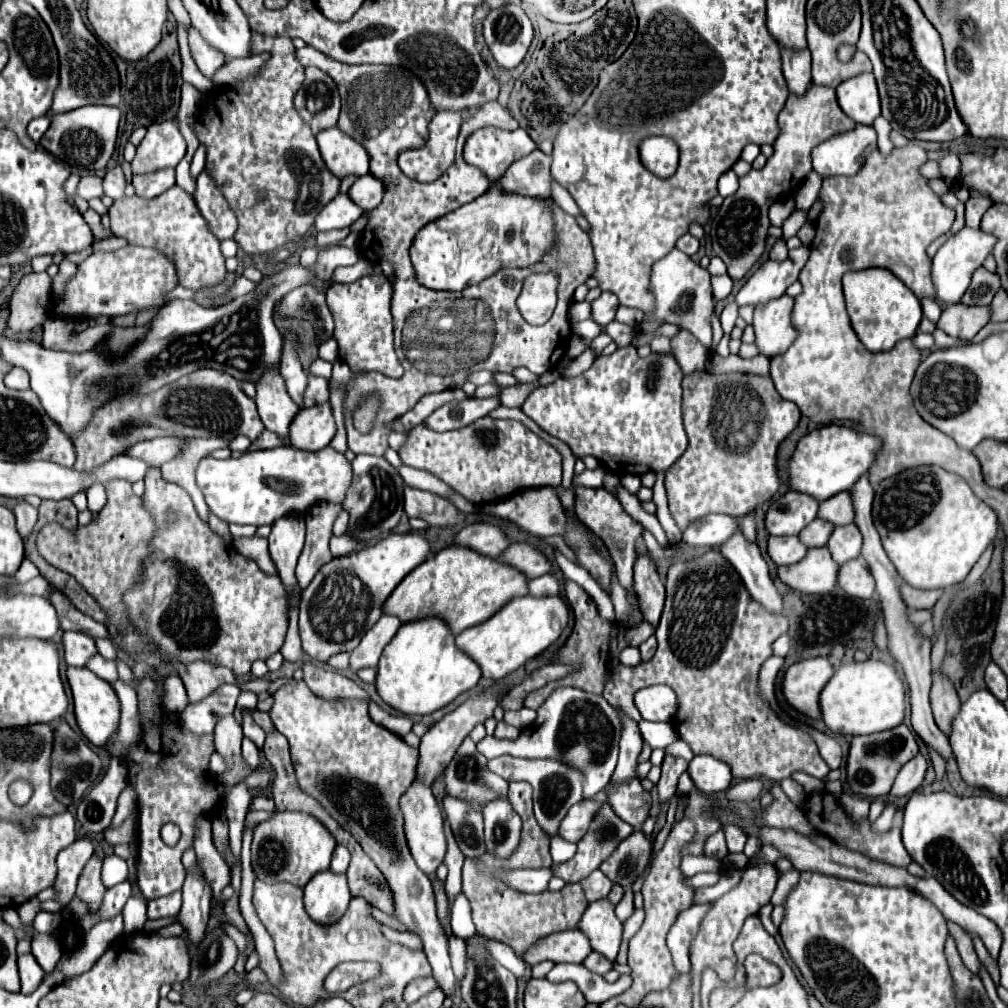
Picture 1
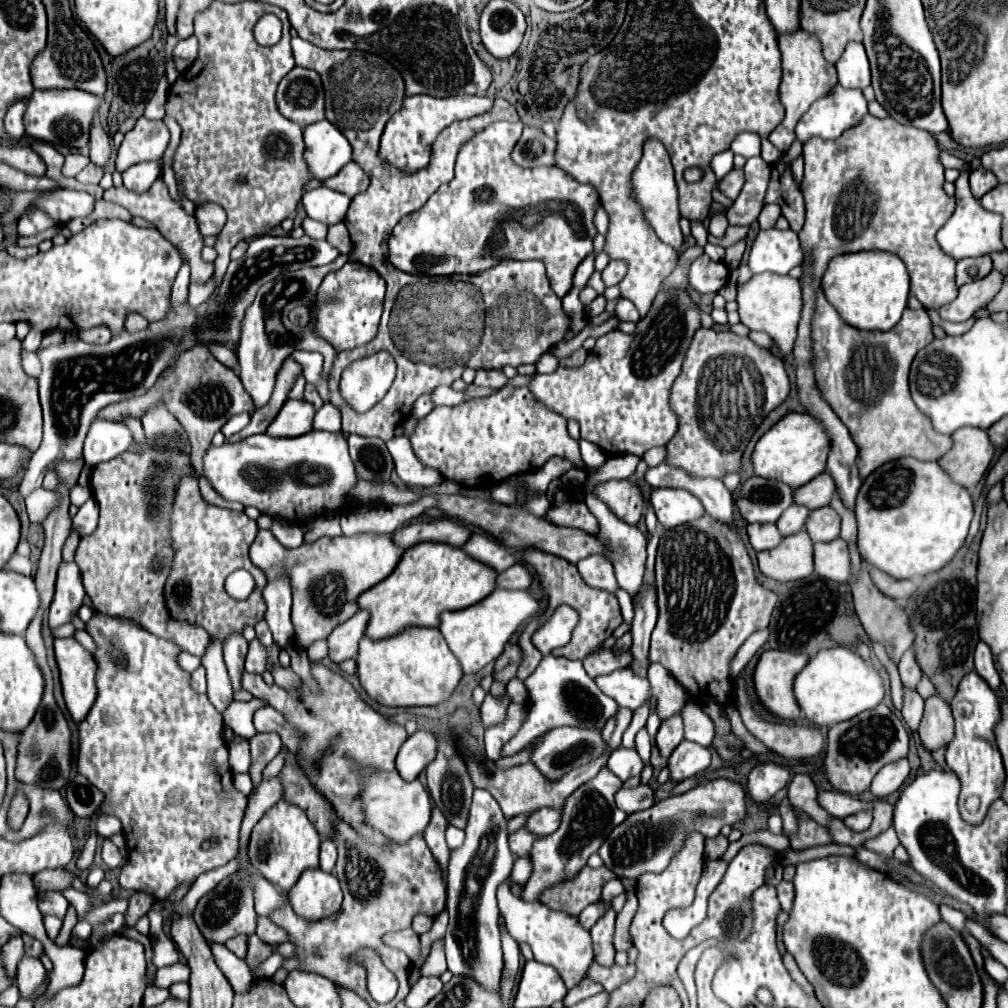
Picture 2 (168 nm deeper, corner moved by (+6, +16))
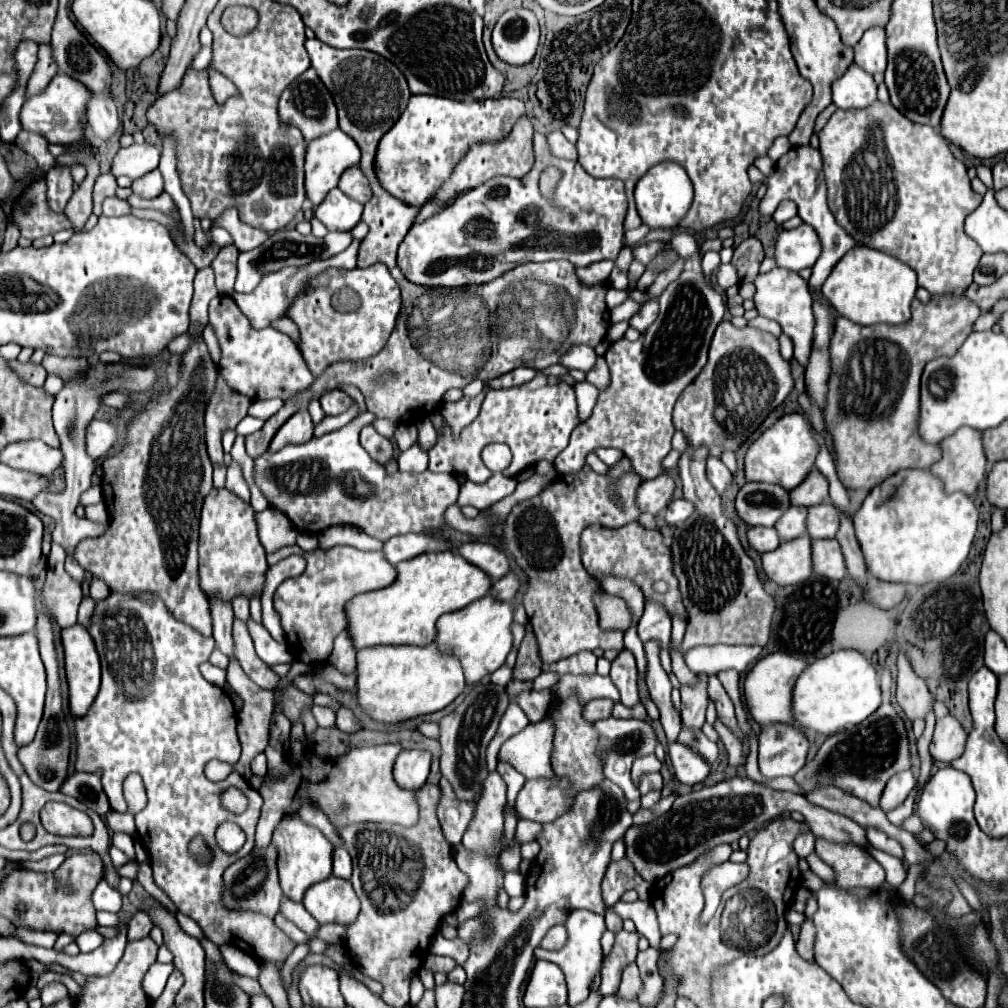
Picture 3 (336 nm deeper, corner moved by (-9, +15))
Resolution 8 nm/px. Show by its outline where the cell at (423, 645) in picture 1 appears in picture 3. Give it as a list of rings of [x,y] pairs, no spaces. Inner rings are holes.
[[[380,645],[360,649],[356,653],[356,695],[362,711],[380,723],[402,723],[420,715],[428,715],[450,705],[466,687],[460,661],[452,655],[442,655],[436,645],[410,647],[410,645]]]

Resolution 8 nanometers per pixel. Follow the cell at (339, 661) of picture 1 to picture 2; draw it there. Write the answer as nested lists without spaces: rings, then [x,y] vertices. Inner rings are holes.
[[[317,640],[313,646],[309,646],[307,648],[307,656],[309,656],[309,660],[317,660],[317,662],[321,662],[325,656],[327,656],[327,640]]]

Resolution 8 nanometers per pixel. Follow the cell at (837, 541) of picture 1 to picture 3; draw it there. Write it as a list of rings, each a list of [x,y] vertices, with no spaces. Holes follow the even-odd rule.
[[[832,503],[808,507],[808,535],[812,539],[830,539],[838,531],[838,509]]]

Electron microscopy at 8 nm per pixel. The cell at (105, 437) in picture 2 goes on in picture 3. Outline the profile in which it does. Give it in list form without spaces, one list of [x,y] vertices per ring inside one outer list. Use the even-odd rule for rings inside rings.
[[[92,419],[92,425],[88,427],[88,437],[86,437],[86,449],[92,459],[98,459],[102,455],[108,455],[110,447],[118,443],[118,433],[114,425],[108,421],[98,421]]]

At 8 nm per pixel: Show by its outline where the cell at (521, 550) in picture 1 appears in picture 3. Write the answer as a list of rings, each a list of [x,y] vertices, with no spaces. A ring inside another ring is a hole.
[[[474,541],[474,543],[464,543],[458,553],[472,565],[484,569],[484,573],[492,575],[492,581],[504,577],[510,571],[508,557],[504,551],[496,549],[492,543],[486,541]]]

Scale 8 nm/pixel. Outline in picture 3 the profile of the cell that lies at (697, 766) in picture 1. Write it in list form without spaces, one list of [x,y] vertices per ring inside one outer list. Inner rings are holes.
[[[670,743],[668,755],[674,767],[674,775],[680,783],[684,785],[696,785],[702,783],[710,771],[710,765],[694,753],[690,747],[680,745],[680,743]]]

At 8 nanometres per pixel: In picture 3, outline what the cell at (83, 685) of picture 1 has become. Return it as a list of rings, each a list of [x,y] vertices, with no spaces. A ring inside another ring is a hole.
[[[82,625],[62,629],[68,701],[74,717],[86,715],[100,689],[100,659],[90,633]]]

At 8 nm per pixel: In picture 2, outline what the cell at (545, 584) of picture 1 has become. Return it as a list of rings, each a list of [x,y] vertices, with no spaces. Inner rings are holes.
[[[515,564],[509,570],[501,572],[497,578],[499,588],[509,588],[509,590],[527,590],[533,582],[533,574],[529,572],[527,566]]]

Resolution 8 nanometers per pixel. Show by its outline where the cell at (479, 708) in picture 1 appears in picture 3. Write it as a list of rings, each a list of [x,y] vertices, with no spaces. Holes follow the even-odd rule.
[[[408,749],[396,757],[394,763],[394,781],[402,789],[420,789],[430,773],[430,759],[428,751]]]

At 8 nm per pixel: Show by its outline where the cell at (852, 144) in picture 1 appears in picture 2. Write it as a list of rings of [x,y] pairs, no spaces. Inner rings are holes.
[[[837,84],[831,96],[823,96],[809,108],[809,112],[799,120],[795,132],[803,144],[813,136],[821,140],[837,140],[867,114],[867,100],[861,90],[845,90]]]

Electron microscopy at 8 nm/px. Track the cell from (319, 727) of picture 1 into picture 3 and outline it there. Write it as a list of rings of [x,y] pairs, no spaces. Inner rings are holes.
[[[234,619],[232,639],[236,641],[236,659],[240,661],[242,669],[246,671],[246,675],[254,683],[258,683],[262,689],[274,689],[278,685],[280,677],[256,655],[252,637],[250,637],[250,633],[246,629],[246,623]]]

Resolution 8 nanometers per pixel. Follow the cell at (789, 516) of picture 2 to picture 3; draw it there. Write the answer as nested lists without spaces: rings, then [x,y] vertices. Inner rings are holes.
[[[792,507],[780,521],[776,521],[776,533],[780,541],[792,541],[806,533],[806,507]]]

